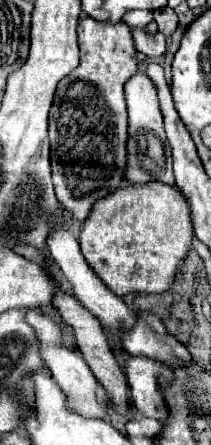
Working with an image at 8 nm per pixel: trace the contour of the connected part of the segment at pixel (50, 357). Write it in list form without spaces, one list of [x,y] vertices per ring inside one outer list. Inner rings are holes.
[[[34,311],[28,313],[26,321],[38,331],[38,339],[42,343],[42,359],[48,365],[54,381],[58,383],[58,387],[62,387],[62,393],[66,395],[66,403],[72,411],[78,411],[80,415],[86,417],[96,417],[96,419],[106,419],[106,401],[100,401],[96,395],[98,389],[98,381],[94,379],[90,367],[86,367],[86,361],[82,357],[78,357],[76,353],[68,351],[62,347],[60,343],[60,331],[56,327],[56,323],[52,319],[48,319],[46,315],[38,315]]]

